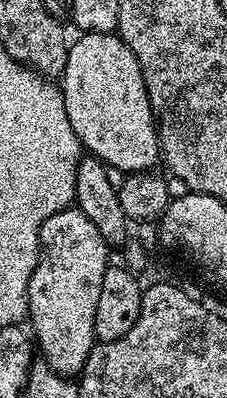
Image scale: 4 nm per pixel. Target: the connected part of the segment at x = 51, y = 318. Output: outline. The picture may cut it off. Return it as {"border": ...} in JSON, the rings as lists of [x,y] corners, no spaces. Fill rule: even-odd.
{"border":[[[77,207],[47,219],[38,231],[38,243],[38,262],[32,271],[26,296],[29,328],[41,360],[48,362],[62,376],[73,378],[81,374],[96,344],[96,303],[108,267],[108,246],[95,224]]]}

